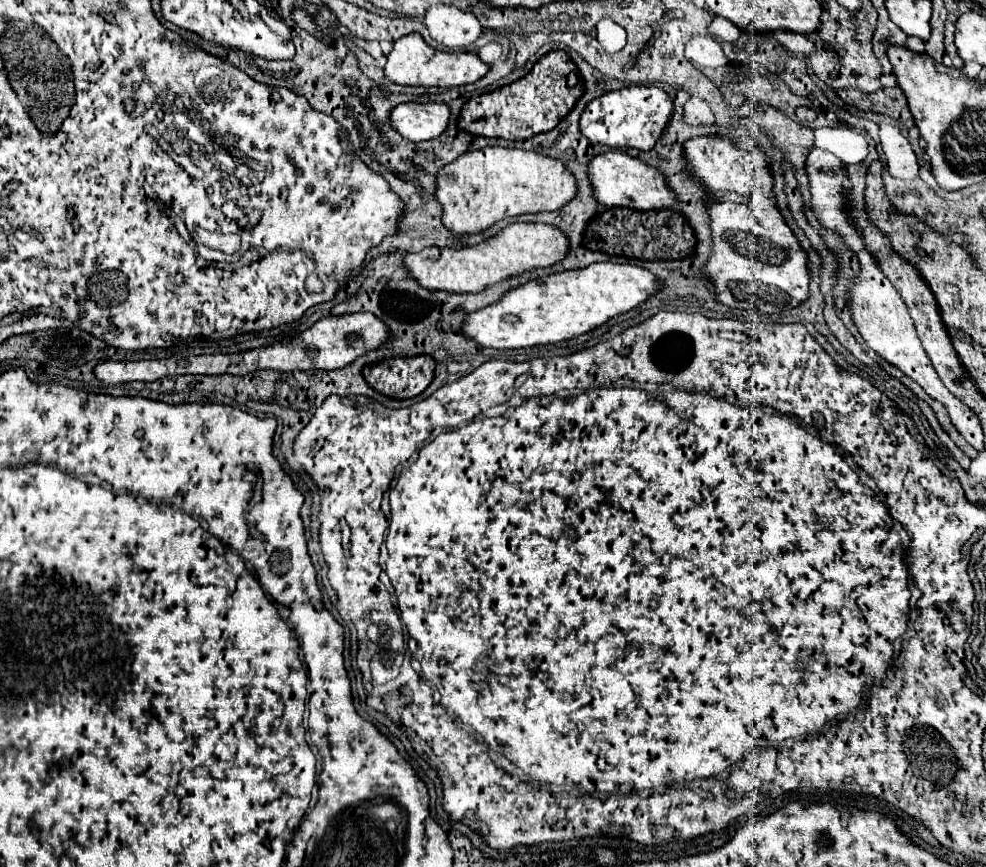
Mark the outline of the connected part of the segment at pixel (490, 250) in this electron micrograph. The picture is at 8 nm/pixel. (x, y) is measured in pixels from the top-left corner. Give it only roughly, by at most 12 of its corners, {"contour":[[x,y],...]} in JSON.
{"contour":[[513,223],[405,257],[425,289],[475,293],[563,261],[565,233]]}

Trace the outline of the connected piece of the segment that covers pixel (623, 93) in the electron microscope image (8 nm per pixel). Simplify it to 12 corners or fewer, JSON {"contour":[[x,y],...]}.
{"contour":[[659,87],[593,99],[579,123],[593,143],[649,151],[673,117]]}

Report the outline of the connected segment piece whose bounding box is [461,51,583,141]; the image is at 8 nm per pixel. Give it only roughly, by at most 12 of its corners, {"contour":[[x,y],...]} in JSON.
{"contour":[[565,51],[523,79],[471,97],[461,129],[525,141],[551,131],[583,95]]}

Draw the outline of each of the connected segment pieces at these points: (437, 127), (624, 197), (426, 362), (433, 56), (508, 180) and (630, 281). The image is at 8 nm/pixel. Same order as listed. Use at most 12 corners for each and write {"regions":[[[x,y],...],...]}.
{"regions":[[[403,103],[391,123],[409,141],[445,133],[445,103]],[[625,151],[591,159],[601,207],[671,209],[677,195],[655,167]],[[431,355],[385,359],[363,371],[369,387],[395,399],[433,381]],[[405,35],[387,55],[399,85],[475,83],[489,65],[473,51],[437,51]],[[485,147],[437,175],[443,223],[481,233],[557,211],[577,193],[563,161]],[[593,263],[529,281],[463,325],[483,347],[579,337],[663,281]]]}

